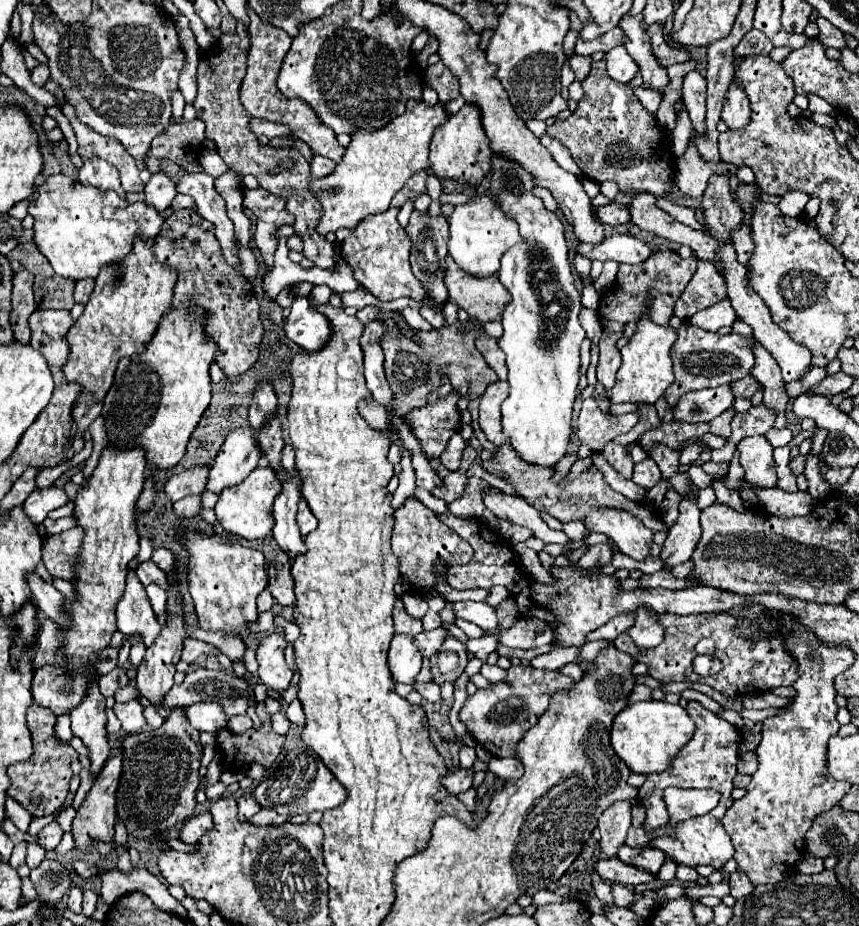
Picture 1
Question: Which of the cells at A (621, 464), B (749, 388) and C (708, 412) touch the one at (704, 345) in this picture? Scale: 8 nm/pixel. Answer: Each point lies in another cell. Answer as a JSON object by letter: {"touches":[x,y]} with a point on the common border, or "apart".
{"A":"apart","B":{"touches":[740,378]},"C":{"touches":[699,390]}}

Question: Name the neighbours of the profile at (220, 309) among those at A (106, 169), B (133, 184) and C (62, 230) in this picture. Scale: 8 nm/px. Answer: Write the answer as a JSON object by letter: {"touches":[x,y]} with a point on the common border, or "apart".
{"A":"apart","B":"apart","C":{"touches":[161,228]}}

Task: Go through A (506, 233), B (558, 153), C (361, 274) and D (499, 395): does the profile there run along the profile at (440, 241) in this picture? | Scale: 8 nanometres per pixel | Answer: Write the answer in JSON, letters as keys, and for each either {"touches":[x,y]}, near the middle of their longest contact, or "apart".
{"A":{"touches":[449,237]},"B":"apart","C":{"touches":[414,274]},"D":"apart"}

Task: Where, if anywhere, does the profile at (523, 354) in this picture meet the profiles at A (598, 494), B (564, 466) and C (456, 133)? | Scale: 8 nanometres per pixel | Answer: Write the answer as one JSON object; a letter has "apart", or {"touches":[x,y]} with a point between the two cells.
{"A":{"touches":[525,460]},"B":{"touches":[559,459]},"C":{"touches":[490,164]}}

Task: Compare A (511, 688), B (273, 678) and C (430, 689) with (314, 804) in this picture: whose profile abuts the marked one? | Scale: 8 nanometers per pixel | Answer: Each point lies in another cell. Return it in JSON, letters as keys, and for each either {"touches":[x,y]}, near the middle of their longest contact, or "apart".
{"A":"apart","B":"apart","C":"apart"}

